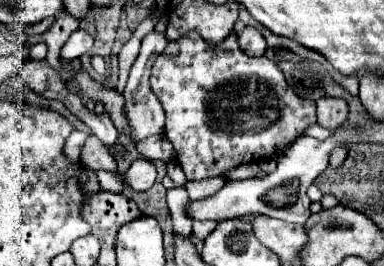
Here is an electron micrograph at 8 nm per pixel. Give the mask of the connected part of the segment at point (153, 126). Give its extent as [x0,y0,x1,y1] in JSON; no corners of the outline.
[124,33,168,141]

